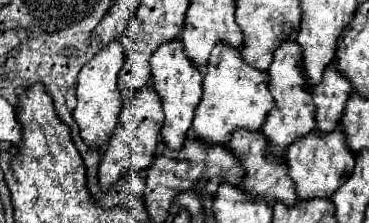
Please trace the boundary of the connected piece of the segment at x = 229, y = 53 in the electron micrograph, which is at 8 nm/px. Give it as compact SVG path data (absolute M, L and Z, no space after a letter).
M219 42L207 62L203 78L203 98L195 108L193 132L197 138L209 144L225 144L229 134L237 128L261 130L275 100L269 92L269 74L257 70L241 58L241 52L227 42Z

